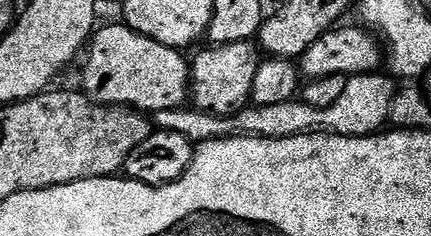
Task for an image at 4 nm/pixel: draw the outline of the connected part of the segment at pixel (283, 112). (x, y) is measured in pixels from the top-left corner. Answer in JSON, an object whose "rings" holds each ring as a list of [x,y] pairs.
{"rings":[[[380,71],[366,72],[364,76],[348,77],[346,89],[339,100],[327,109],[316,109],[301,98],[279,102],[279,106],[250,106],[234,116],[216,116],[200,112],[192,106],[159,110],[152,113],[151,120],[160,131],[183,134],[194,146],[209,140],[227,140],[236,136],[262,136],[278,140],[301,136],[304,132],[331,132],[339,136],[372,136],[389,124],[391,102],[395,91],[394,81]]]}

